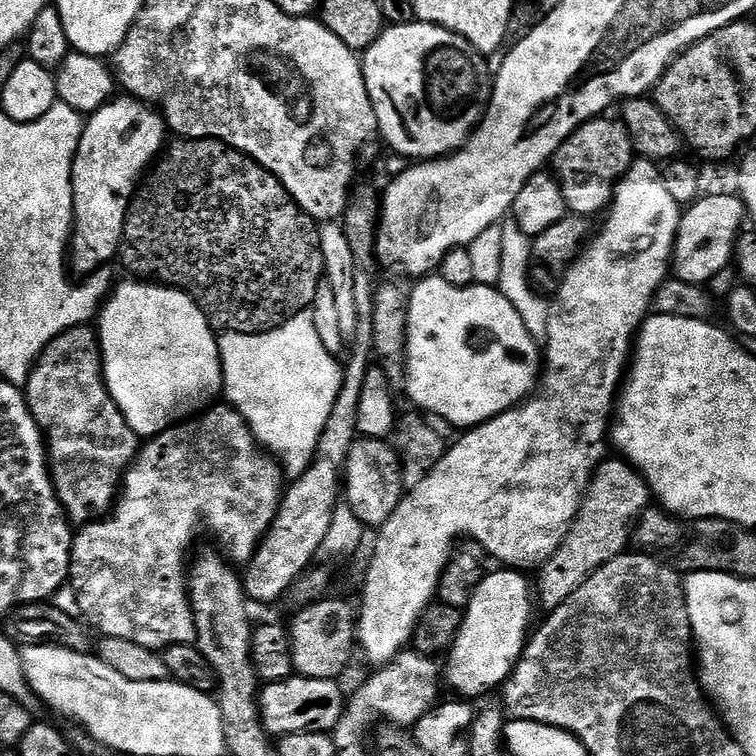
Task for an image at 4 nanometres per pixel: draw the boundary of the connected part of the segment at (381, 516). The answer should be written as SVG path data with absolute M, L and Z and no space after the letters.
M358 438L350 446L350 458L344 467L346 504L369 529L379 529L394 514L405 494L404 479L400 473L400 458L395 447L387 439Z

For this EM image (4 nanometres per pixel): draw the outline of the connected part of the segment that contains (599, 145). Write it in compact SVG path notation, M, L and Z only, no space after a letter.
M608 119L587 120L552 155L550 168L564 191L569 213L589 218L595 217L595 212L603 213L611 205L620 177L625 176L634 163L630 134L619 119Z

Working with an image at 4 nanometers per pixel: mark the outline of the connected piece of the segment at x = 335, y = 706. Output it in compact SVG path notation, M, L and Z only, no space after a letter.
M293 674L288 680L264 684L260 690L260 717L268 735L281 738L309 730L331 733L344 717L346 707L346 692L338 685L336 680L306 678L299 674Z

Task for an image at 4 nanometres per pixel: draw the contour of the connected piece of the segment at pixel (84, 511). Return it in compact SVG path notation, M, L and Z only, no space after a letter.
M95 327L71 328L50 341L28 376L26 399L44 433L52 484L69 521L83 526L109 515L121 491L124 473L132 467L142 440L130 430L108 392Z

